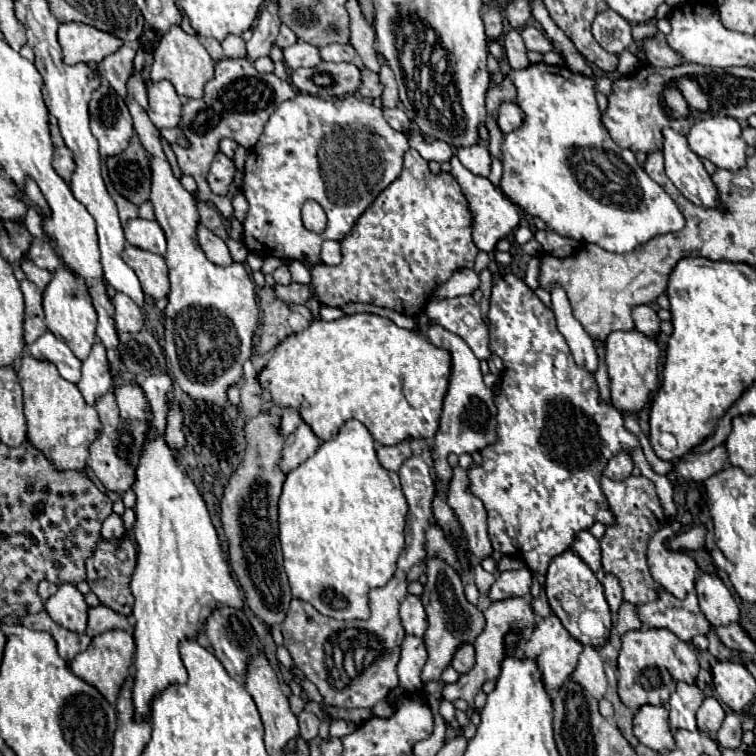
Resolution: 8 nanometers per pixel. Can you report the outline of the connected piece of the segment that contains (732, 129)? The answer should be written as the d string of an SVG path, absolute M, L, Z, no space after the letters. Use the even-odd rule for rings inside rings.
M712 116L696 122L688 132L688 144L700 158L708 158L718 168L738 172L746 164L746 142L734 118Z

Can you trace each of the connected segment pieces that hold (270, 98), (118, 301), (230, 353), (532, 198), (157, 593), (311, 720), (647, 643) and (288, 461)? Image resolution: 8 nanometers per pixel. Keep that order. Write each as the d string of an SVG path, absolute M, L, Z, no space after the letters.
M232 58L232 60L220 60L216 64L216 74L206 84L202 100L190 98L182 106L182 122L180 124L182 124L186 138L190 140L190 148L188 150L174 150L176 158L178 158L178 166L180 166L182 174L192 176L196 180L200 198L206 202L213 202L228 223L234 217L231 198L237 192L236 185L232 183L225 196L218 196L210 190L210 186L206 182L206 174L210 170L212 158L218 152L220 140L230 138L230 140L238 142L240 146L244 146L246 150L252 148L258 142L270 114L284 100L290 100L294 96L296 96L296 90L290 82L280 80L274 74L260 74L246 58L236 58L236 60Z
M116 292L116 296L112 300L114 300L112 304L114 304L116 330L118 332L138 332L138 330L142 330L144 316L138 310L138 304L122 292Z
M142 44L136 48L134 68L136 74L130 76L128 82L128 98L126 104L134 118L134 130L140 136L142 146L150 150L152 162L152 204L156 212L156 222L162 226L168 252L166 264L170 268L170 284L172 290L168 294L168 306L164 310L164 348L170 360L170 372L174 376L176 386L182 388L192 400L212 402L216 406L226 406L226 390L240 382L242 366L250 360L252 354L252 338L258 326L258 302L254 294L254 282L244 266L244 262L232 262L230 266L218 266L210 262L204 250L198 246L194 226L198 226L198 210L190 192L176 180L172 168L162 152L162 144L158 140L158 130L146 116L144 98L148 70L152 64L152 52L146 52Z
M544 62L530 64L524 70L510 70L506 74L516 88L516 104L524 112L524 122L518 130L502 138L502 180L498 188L520 206L526 214L542 218L550 230L578 242L592 242L608 252L630 252L646 244L654 236L678 232L684 228L684 216L674 200L658 186L638 164L634 152L622 150L614 144L608 130L602 126L602 112L598 110L594 92L610 94L612 80L588 78L570 72L566 66L548 66Z
M150 430L134 484L134 492L138 496L134 508L138 564L130 582L136 598L132 702L140 718L148 718L148 702L166 690L170 682L186 682L186 668L182 666L178 654L180 640L196 636L214 608L244 606L242 592L234 582L226 560L222 558L218 534L200 492L180 470L164 438L152 436L154 432Z
M300 712L298 714L298 738L302 738L304 742L310 742L318 736L318 726L320 726L320 720L312 714L312 712Z
M630 630L622 636L622 648L618 656L618 696L620 700L638 710L644 704L668 704L670 694L678 682L694 684L698 676L696 650L682 642L670 630Z
M302 422L292 434L286 436L286 450L282 450L282 470L294 470L298 464L310 458L320 444L322 440L312 432L306 422Z

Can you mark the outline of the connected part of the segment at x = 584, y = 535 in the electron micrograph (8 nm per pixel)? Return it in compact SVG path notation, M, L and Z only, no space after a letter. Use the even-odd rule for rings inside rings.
M582 530L582 532L576 534L576 538L574 538L574 542L572 542L572 550L574 550L594 572L598 572L598 570L602 568L598 540L596 540L588 530Z

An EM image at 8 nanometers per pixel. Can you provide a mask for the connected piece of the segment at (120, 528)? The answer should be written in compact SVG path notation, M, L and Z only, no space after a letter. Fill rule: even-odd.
M112 512L102 524L102 538L122 538L124 532L124 520L120 514Z

